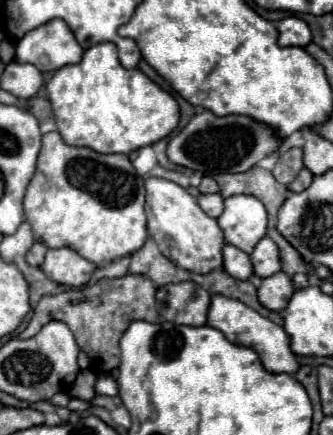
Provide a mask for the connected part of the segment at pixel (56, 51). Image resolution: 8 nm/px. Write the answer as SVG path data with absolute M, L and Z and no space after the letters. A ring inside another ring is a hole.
M60 18L26 32L16 44L16 62L34 64L40 72L54 72L62 66L76 64L82 54L82 46Z

